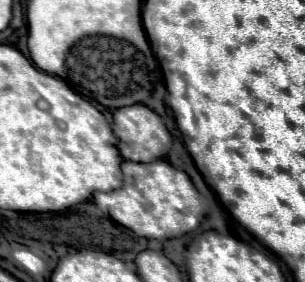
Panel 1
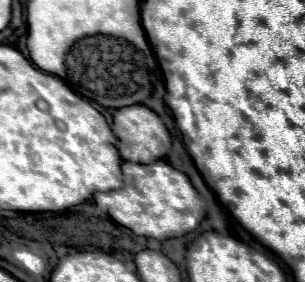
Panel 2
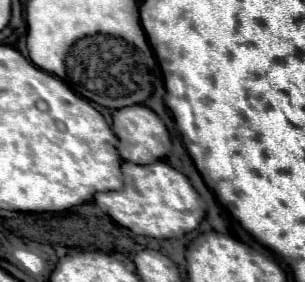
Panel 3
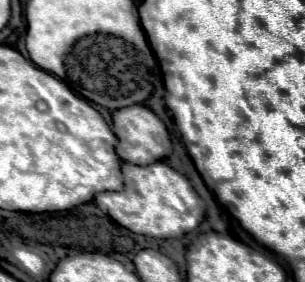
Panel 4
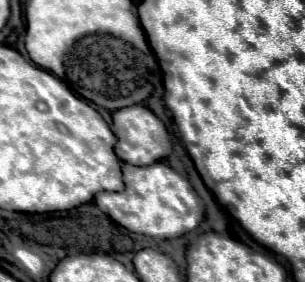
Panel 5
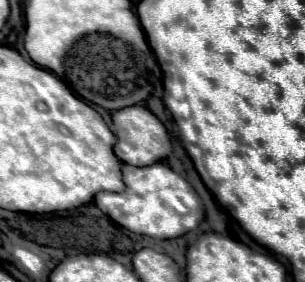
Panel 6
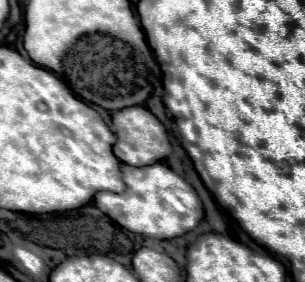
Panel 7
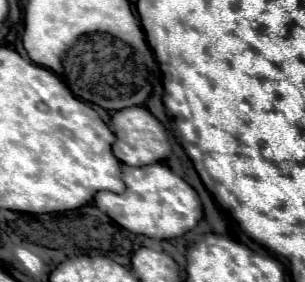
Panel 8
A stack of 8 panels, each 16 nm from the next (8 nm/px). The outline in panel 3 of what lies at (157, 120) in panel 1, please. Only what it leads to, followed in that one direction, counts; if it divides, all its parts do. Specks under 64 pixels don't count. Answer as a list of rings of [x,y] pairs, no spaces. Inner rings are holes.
[[[142,104],[120,108],[114,114],[114,132],[124,146],[118,150],[122,160],[150,164],[168,156],[172,142],[164,122]],[[126,142],[126,144],[124,144]]]

